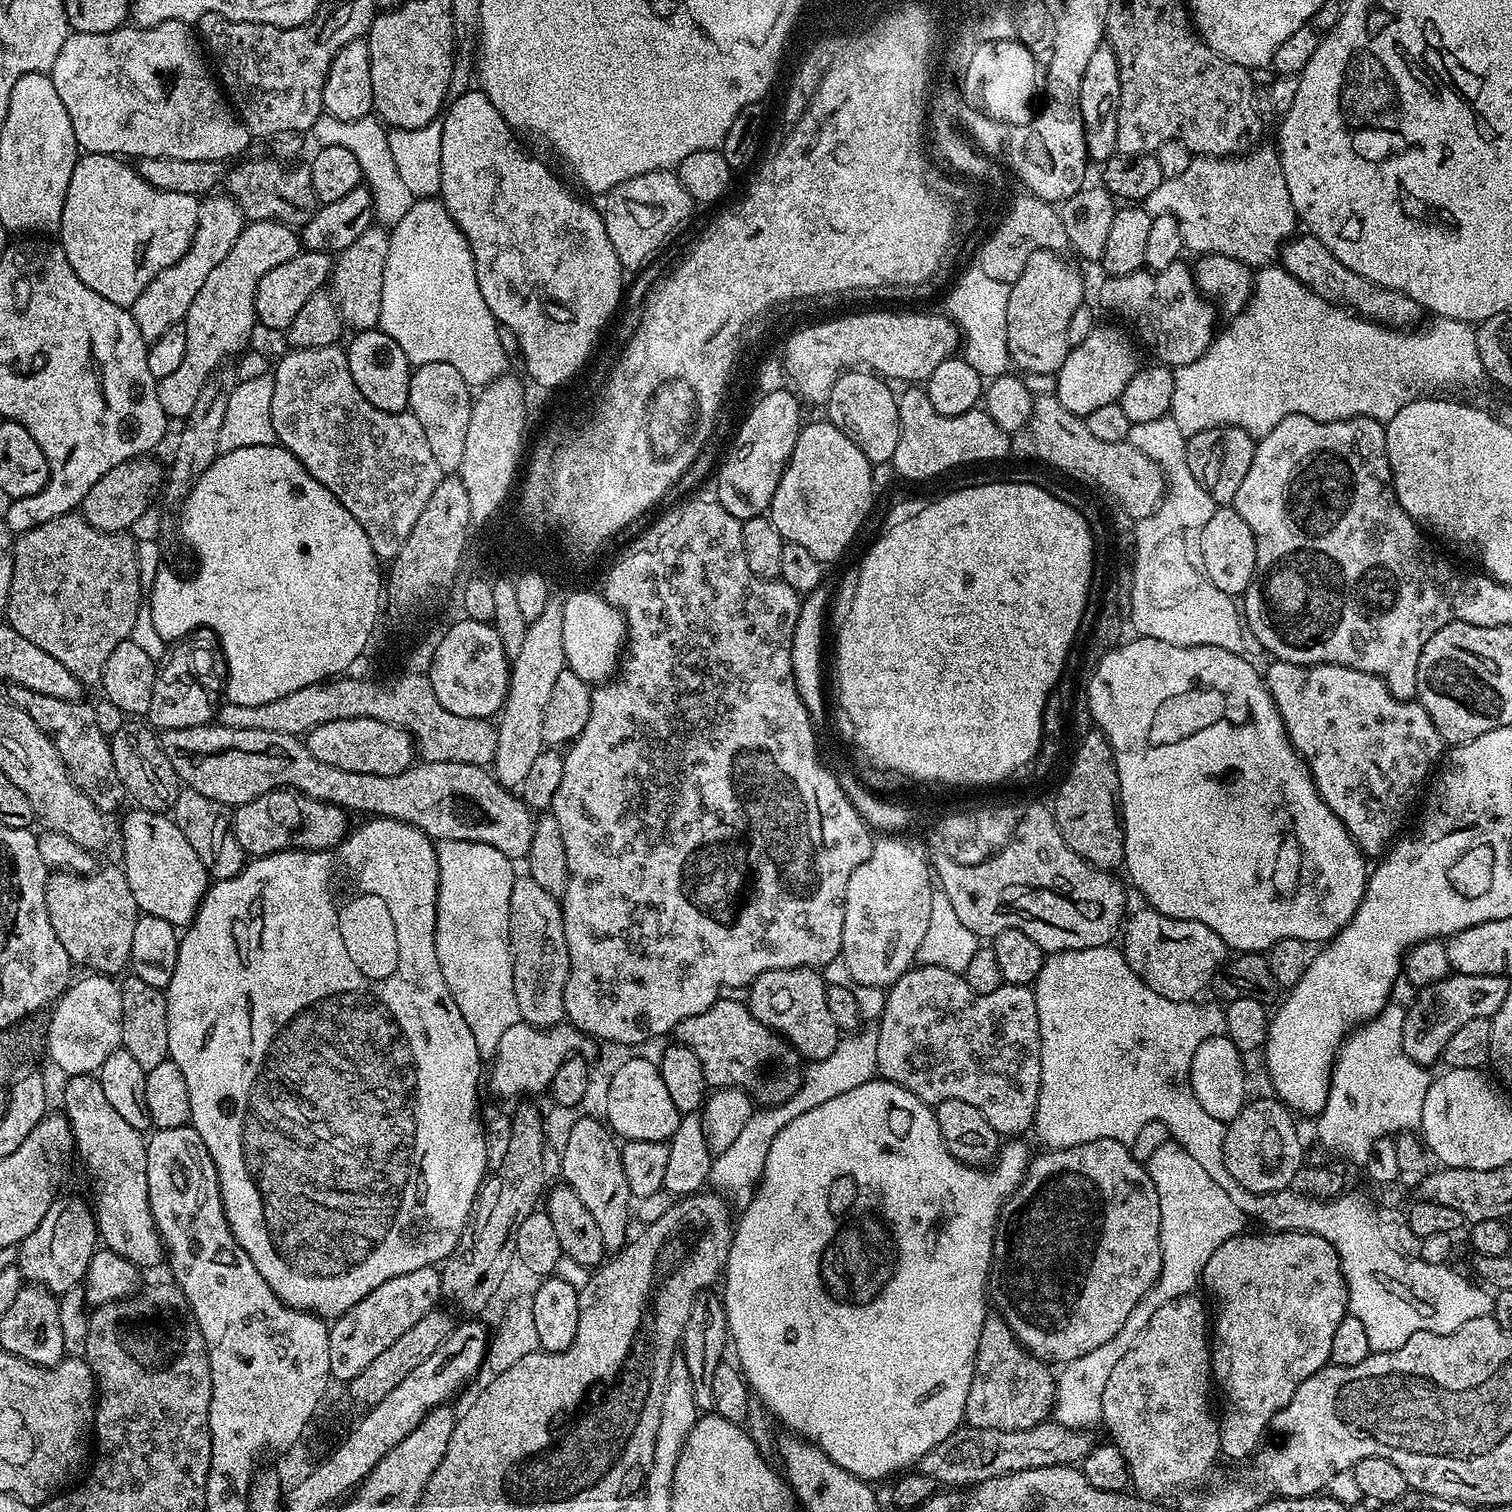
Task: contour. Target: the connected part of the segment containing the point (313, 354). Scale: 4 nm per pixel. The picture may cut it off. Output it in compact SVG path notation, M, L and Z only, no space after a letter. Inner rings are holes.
M314 346L313 348L292 348L280 360L275 361L276 372L271 373L273 380L273 402L270 407L270 418L274 434L280 447L284 448L366 530L366 538L370 538L370 546L381 561L391 561L398 554L402 542L410 538L410 530L414 530L414 522L422 515L430 494L434 494L434 486L442 478L438 462L434 462L434 454L430 454L430 446L426 442L426 434L411 412L387 412L378 410L378 406L370 406L366 398L362 398L362 390L354 386L354 378L350 378L348 353L343 347Z

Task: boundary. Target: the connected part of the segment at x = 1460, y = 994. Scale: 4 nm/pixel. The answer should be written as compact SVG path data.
M1449 974L1446 978L1425 984L1415 993L1416 1001L1407 1005L1402 1022L1402 1050L1415 1064L1432 1066L1444 1055L1446 1042L1470 1018L1491 1018L1502 1006L1506 990L1510 986L1509 977L1494 974Z

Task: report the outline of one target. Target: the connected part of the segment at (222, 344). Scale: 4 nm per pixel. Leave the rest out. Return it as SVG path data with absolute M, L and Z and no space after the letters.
M253 220L245 223L242 234L230 246L230 254L210 270L202 290L190 302L190 310L182 323L186 326L186 355L182 362L166 378L157 380L158 402L170 418L183 418L190 414L202 386L217 368L225 363L227 356L236 356L248 348L248 339L258 321L256 318L256 291L258 282L270 274L274 266L290 262L302 250L302 240L291 224L277 220Z

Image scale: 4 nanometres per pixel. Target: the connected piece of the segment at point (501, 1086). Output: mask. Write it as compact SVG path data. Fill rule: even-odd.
M523 1022L510 1026L510 1030L506 1030L506 1034L502 1034L502 1042L498 1042L496 1055L490 1060L492 1088L500 1096L520 1096L516 1098L532 1098L535 1092L547 1093L551 1089L552 1079L558 1071L558 1066L562 1066L564 1060L583 1053L585 1051L583 1048L587 1044L590 1044L589 1037L567 1022L555 1024L552 1028L532 1028Z

